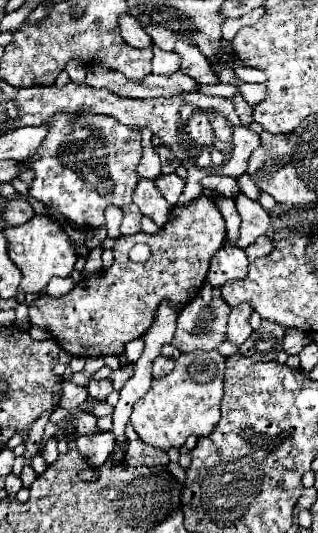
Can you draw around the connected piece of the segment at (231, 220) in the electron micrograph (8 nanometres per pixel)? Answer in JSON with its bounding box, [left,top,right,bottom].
[217,198,241,246]

